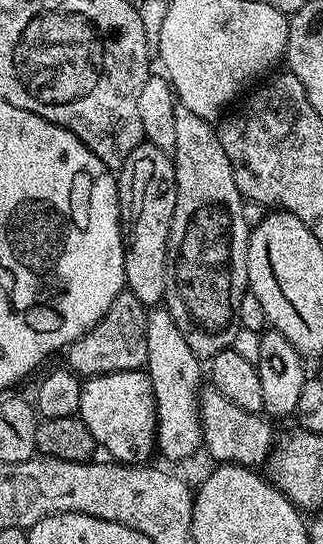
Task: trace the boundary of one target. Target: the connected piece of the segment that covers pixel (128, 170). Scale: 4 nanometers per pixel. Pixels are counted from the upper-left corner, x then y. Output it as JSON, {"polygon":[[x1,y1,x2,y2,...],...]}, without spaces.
{"polygon":[[144,143,138,145,118,170,119,215,126,229,123,239,125,255,125,285,141,303,155,307,167,295,167,244,171,230,171,216,177,203,175,190,175,162,166,149]]}

